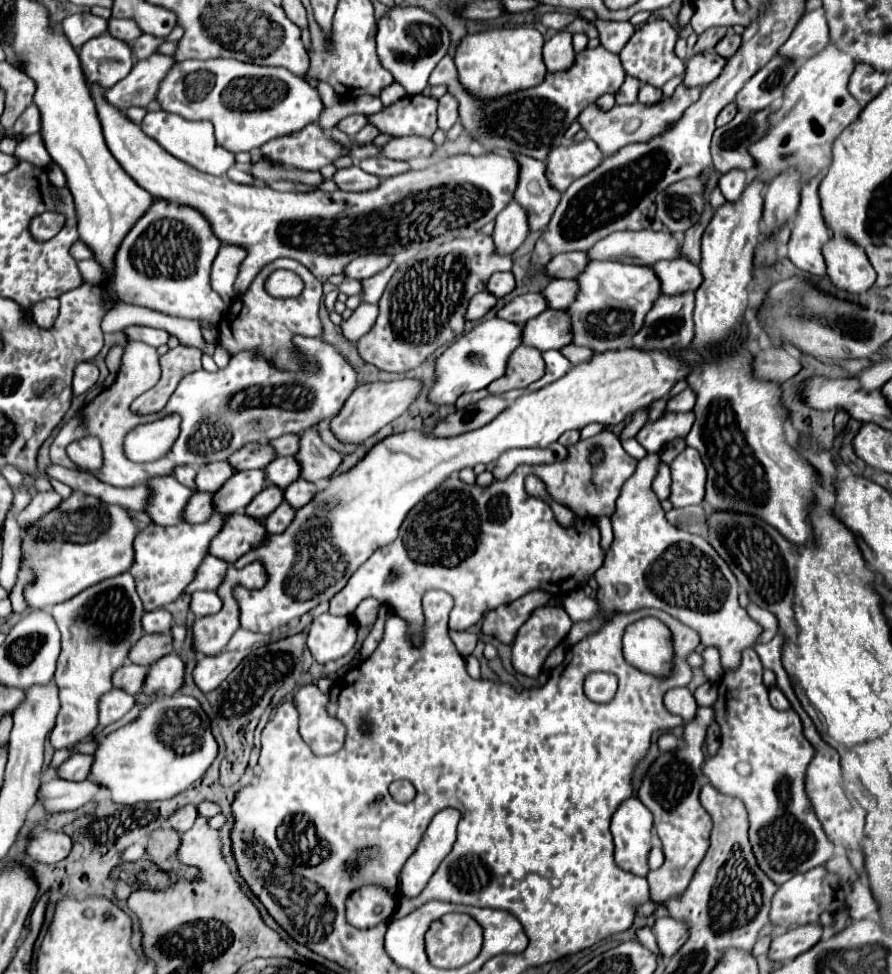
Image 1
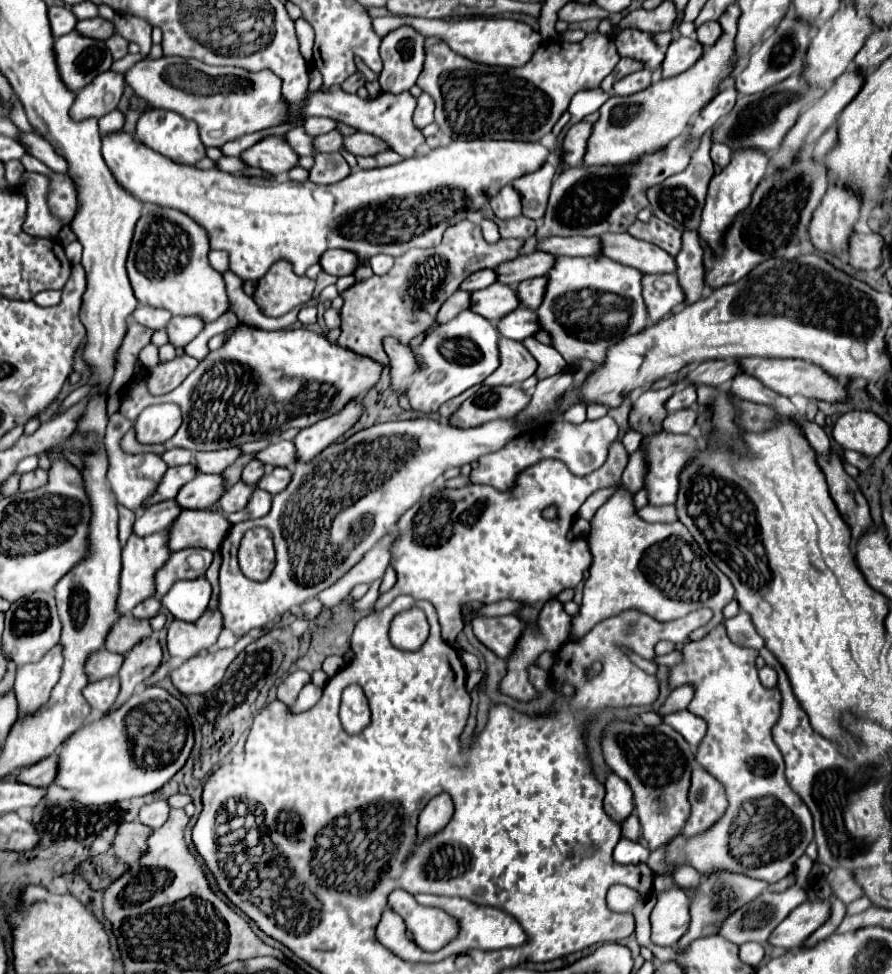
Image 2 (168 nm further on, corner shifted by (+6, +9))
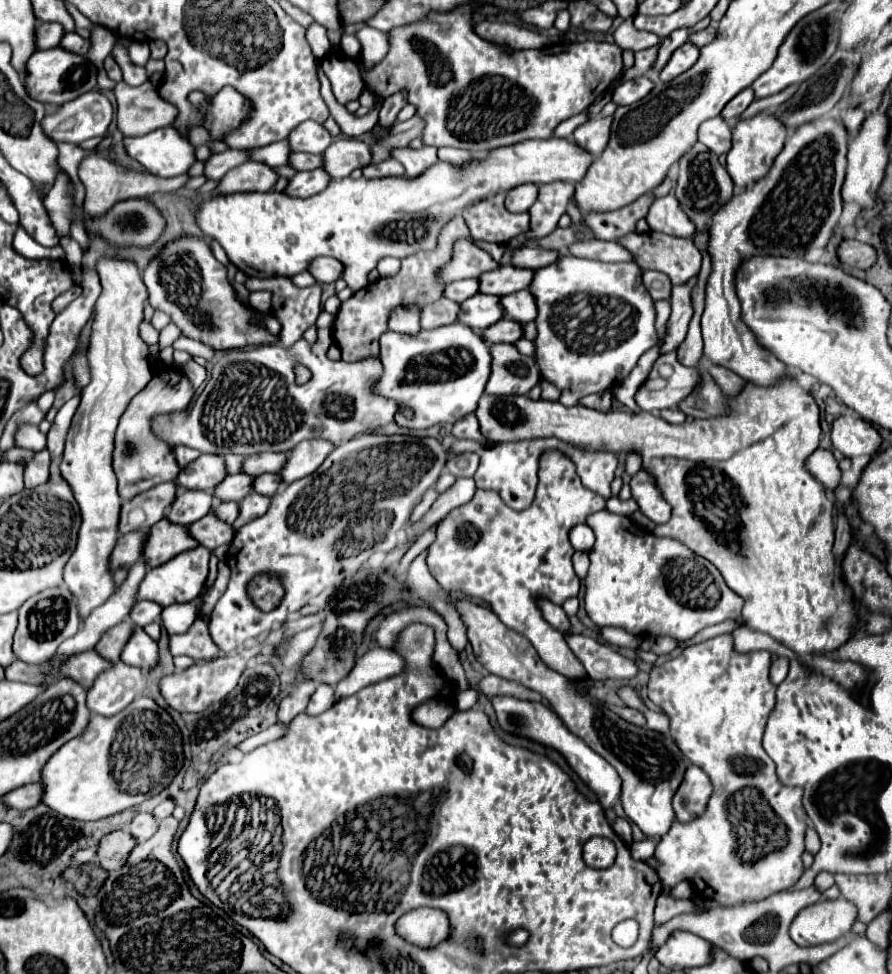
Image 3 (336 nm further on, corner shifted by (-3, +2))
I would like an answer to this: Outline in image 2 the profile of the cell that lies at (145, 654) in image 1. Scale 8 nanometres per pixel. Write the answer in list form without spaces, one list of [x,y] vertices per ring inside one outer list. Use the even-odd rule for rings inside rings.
[[[131,614],[129,616],[121,616],[111,632],[107,634],[107,642],[105,648],[109,652],[117,652],[117,654],[127,654],[135,644],[139,644],[139,640],[147,638],[153,634],[153,628],[147,620],[137,620]]]

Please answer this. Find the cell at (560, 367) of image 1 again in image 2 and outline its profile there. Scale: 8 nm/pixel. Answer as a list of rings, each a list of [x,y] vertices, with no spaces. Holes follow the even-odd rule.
[[[529,338],[529,340],[525,340],[523,344],[527,346],[527,350],[529,350],[529,352],[535,356],[535,360],[539,362],[539,368],[537,368],[537,372],[535,372],[535,376],[537,376],[539,380],[543,380],[543,378],[547,378],[547,376],[553,376],[553,374],[557,374],[557,372],[561,372],[561,370],[567,368],[565,358],[563,358],[553,346],[541,344],[541,342],[535,340],[535,338]]]

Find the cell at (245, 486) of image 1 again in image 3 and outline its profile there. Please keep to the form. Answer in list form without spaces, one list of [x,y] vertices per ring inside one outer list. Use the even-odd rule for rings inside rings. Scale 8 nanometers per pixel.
[[[180,491],[166,511],[166,519],[176,525],[188,525],[210,513],[212,495],[206,491]]]

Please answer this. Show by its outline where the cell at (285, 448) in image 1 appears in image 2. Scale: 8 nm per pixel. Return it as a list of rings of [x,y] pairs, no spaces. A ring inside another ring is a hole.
[[[253,452],[253,454],[245,454],[245,456],[241,456],[239,460],[235,460],[235,464],[231,464],[231,466],[223,472],[223,476],[227,476],[227,484],[229,484],[229,486],[235,484],[235,482],[239,482],[241,470],[243,470],[245,464],[249,464],[253,458],[255,458],[255,452]]]

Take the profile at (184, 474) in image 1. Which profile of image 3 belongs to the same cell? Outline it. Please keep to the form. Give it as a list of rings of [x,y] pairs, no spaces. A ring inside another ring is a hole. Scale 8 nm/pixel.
[[[184,445],[176,447],[174,453],[176,453],[176,459],[178,459],[178,465],[180,465],[180,467],[186,467],[190,461],[194,461],[194,459],[200,457],[200,451],[196,451],[196,449],[192,449],[192,447],[184,447]]]

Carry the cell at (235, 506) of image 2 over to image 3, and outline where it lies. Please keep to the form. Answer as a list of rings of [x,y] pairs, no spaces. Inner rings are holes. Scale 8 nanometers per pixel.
[[[214,503],[212,505],[212,513],[224,521],[224,523],[234,523],[236,515],[238,515],[238,503]]]

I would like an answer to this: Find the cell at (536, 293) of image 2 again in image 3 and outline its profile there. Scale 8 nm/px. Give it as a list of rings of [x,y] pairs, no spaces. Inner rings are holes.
[[[528,289],[500,297],[500,305],[504,307],[506,319],[526,323],[526,321],[534,321],[536,317],[536,303]]]

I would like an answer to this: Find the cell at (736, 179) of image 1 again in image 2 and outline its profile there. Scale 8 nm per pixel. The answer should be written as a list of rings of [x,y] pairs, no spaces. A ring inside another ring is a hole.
[[[713,144],[711,146],[711,160],[715,164],[719,164],[721,168],[725,168],[731,162],[731,148],[727,148],[727,144]]]

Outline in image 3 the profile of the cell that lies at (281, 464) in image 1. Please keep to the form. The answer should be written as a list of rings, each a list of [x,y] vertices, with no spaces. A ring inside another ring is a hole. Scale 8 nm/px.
[[[238,473],[238,475],[228,475],[220,487],[212,489],[212,497],[216,497],[218,501],[240,501],[244,499],[244,495],[248,495],[252,491],[252,479],[250,475]]]

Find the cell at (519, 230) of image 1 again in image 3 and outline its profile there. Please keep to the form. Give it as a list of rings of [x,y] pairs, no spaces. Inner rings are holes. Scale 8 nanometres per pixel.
[[[522,183],[520,187],[514,187],[512,191],[508,191],[506,207],[508,207],[508,211],[522,213],[522,211],[528,211],[536,199],[538,199],[538,185]]]

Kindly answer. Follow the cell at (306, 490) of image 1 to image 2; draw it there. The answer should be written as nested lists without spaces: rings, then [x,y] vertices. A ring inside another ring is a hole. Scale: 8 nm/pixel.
[[[273,468],[269,474],[265,474],[259,480],[259,488],[267,490],[269,494],[279,494],[283,492],[283,488],[287,488],[287,484],[291,482],[291,470],[289,468]]]

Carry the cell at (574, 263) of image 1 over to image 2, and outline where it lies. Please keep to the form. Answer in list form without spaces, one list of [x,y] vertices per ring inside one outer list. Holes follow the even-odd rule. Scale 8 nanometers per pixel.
[[[535,250],[533,254],[517,256],[515,260],[505,262],[499,268],[495,268],[497,278],[499,278],[497,282],[507,284],[507,286],[517,286],[523,280],[545,276],[555,266],[555,260],[557,260],[555,256],[543,250]]]

